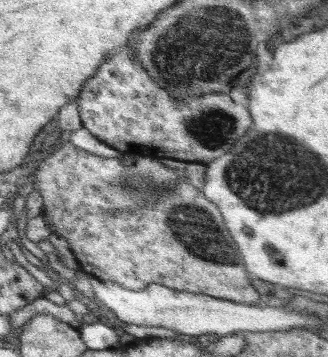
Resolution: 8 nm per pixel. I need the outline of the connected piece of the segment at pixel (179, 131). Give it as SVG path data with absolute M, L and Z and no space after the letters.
M133 30L125 51L117 53L99 67L93 78L85 83L78 95L79 116L82 127L97 139L124 154L149 156L151 158L174 159L184 162L208 164L231 149L247 130L253 127L249 109L231 101L227 93L215 92L193 98L172 98L148 73L142 63L135 59L131 44L139 30Z

